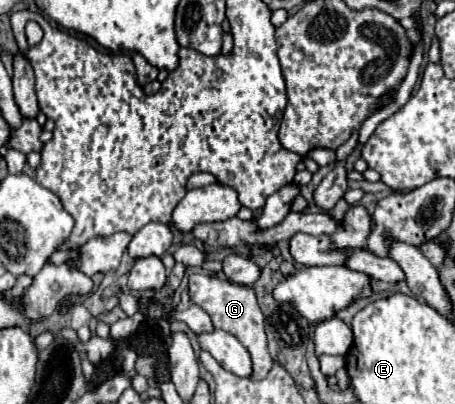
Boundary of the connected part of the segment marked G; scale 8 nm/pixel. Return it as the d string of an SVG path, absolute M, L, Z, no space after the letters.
M194 273L190 275L190 283L188 283L188 293L190 299L202 307L210 317L216 329L228 331L232 335L236 335L236 339L250 351L250 355L254 357L254 373L250 379L264 379L268 375L268 371L272 369L274 361L268 355L268 347L266 347L266 331L264 331L264 313L258 307L256 301L256 291L252 287L246 285L238 285L232 283L228 279L218 279L218 277L210 277L210 275L202 275L202 273Z

